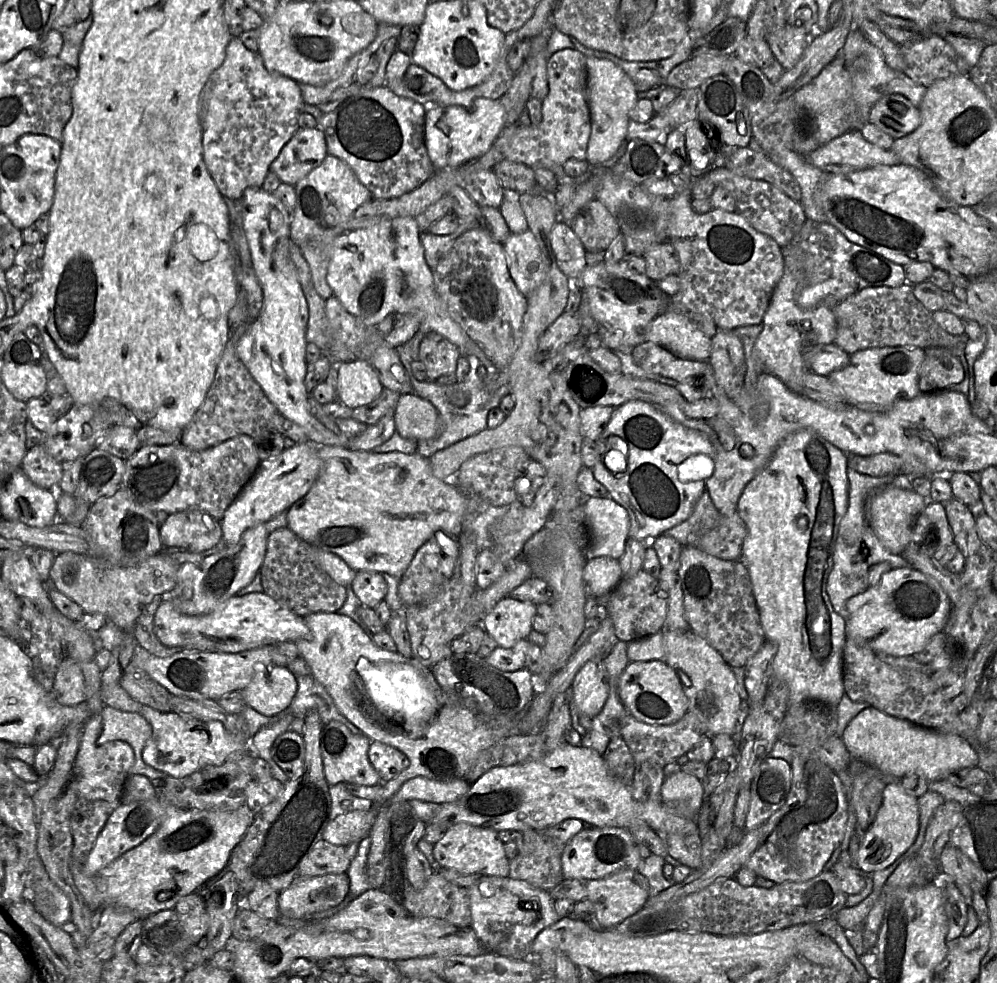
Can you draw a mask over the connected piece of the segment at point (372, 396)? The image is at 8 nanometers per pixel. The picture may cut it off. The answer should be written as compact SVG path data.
M364 360L339 364L337 400L354 409L376 400L385 387Z

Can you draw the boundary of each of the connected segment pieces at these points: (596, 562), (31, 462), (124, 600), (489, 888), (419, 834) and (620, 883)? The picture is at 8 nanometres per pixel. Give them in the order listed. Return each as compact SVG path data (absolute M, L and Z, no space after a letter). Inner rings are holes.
M604 556L586 560L583 580L589 597L607 596L621 579L619 560Z
M40 443L26 452L21 468L36 486L55 491L61 480L64 464L50 456Z
M67 551L55 555L50 570L50 580L54 588L75 601L86 614L102 614L121 630L132 631L144 607L155 598L167 597L167 594L175 588L179 566L180 564L164 553L152 556L136 566L116 567L88 554Z
M481 876L467 891L471 910L470 927L486 951L496 955L532 960L532 942L540 932L559 919L550 891L536 888L526 881L508 876Z
M398 791L377 808L376 819L369 833L371 846L367 876L372 889L384 890L407 910L405 900L410 892L420 891L435 870L417 847L423 838L426 823L412 813L408 801L397 799Z
M624 869L606 877L586 882L587 897L595 908L595 925L611 930L645 906L649 899L649 883L637 869Z

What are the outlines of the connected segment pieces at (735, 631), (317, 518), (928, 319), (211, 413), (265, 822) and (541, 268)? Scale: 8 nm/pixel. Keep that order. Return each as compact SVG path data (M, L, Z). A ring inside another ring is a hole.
M685 545L680 554L678 576L690 629L705 639L731 667L744 667L765 641L751 579L744 564L721 560Z
M316 445L317 453L322 461L321 470L314 484L305 496L297 500L286 511L287 528L289 528L299 539L308 543L312 547L336 554L343 559L351 568L356 571L372 571L387 573L397 578L401 578L409 567L416 551L438 530L446 531L454 536L458 536L462 520L467 512L469 496L459 489L454 483L454 478L441 480L434 476L429 462L429 458L419 454L404 454L401 452L374 453L372 451L353 451L348 448L337 446Z
M904 283L897 288L867 287L833 307L836 320L834 344L850 356L858 351L885 347L965 348L969 338L963 333L954 336L944 331L914 296L912 286Z
M247 320L244 327L238 327L233 337L228 340L202 405L182 431L180 443L184 447L202 451L239 435L255 438L273 430L271 419L279 412L236 354L236 344L246 333L252 321L254 320Z
M315 710L307 712L302 719L305 722L302 735L305 744L303 775L288 781L283 786L282 793L256 813L253 823L234 848L226 865L226 869L235 879L236 891L243 906L247 896L259 883L266 882L276 892L281 893L300 877L302 862L323 839L324 830L330 820L331 799L320 750L323 724Z
M531 231L513 234L503 243L509 273L526 298L543 282L547 264Z

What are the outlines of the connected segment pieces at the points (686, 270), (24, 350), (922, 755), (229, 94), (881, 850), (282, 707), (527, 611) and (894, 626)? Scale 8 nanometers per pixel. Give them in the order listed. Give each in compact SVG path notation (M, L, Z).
M690 186L670 198L665 241L651 247L643 255L646 261L645 275L655 282L668 275L678 275L680 289L673 297L669 297L671 308L686 315L708 315L718 330L736 330L762 323L773 290L783 274L781 247L772 238L754 229L736 211L711 209L704 214L695 213L691 208L692 199Z
M19 333L2 359L3 382L17 400L27 403L46 396L47 377L42 366L42 348L31 342L24 333Z
M873 707L859 712L848 723L841 739L853 759L862 760L896 779L915 773L930 783L944 780L951 773L978 763L976 749L965 738L915 725Z
M239 37L231 38L223 64L207 83L202 111L203 160L223 197L239 199L245 189L262 186L271 163L299 129L298 118L303 105L298 82L269 72L259 52L246 48Z
M900 780L890 781L883 790L876 818L860 840L856 858L859 871L873 873L892 865L914 843L918 831L918 799L906 792Z
M273 665L260 669L239 694L249 708L274 717L289 708L296 692L296 677L286 667Z
M510 596L500 599L495 607L484 617L482 626L497 642L499 647L510 648L519 640L527 639L536 614L536 606L530 601L521 601Z
M911 566L892 568L876 585L851 597L846 607L849 613L847 639L878 654L896 657L912 656L922 651L933 635L944 631L952 612L952 603L939 583Z

